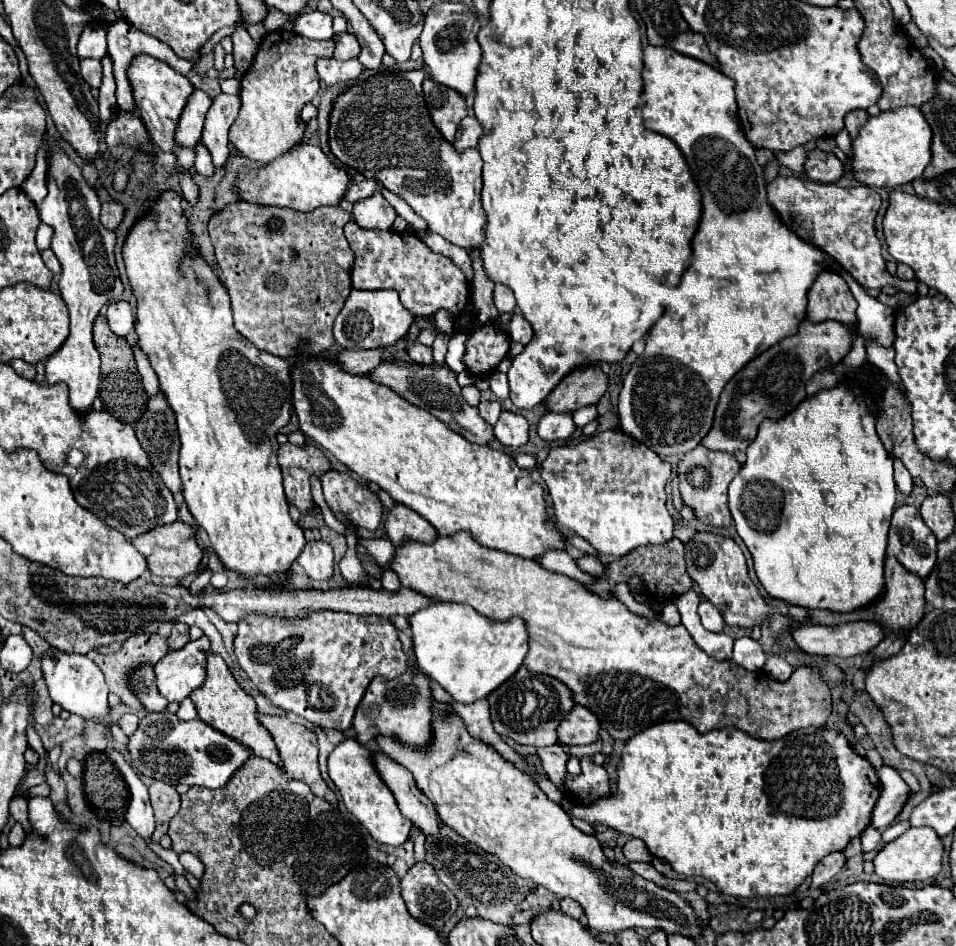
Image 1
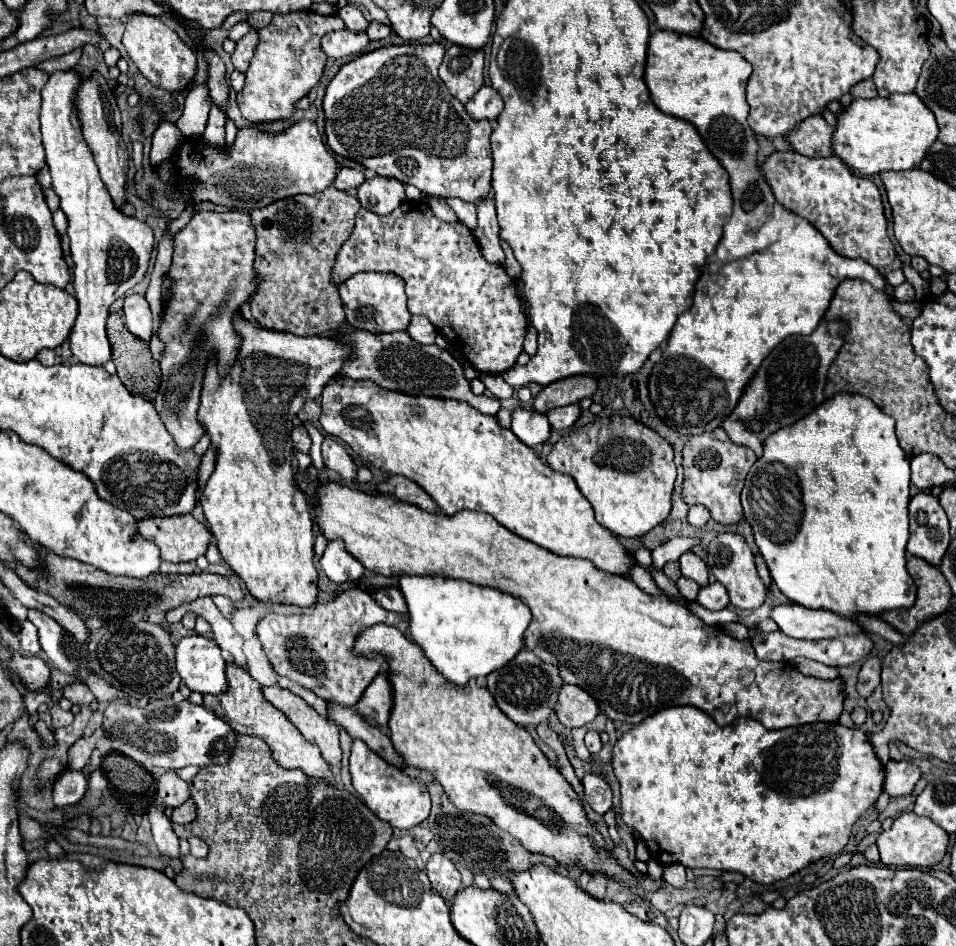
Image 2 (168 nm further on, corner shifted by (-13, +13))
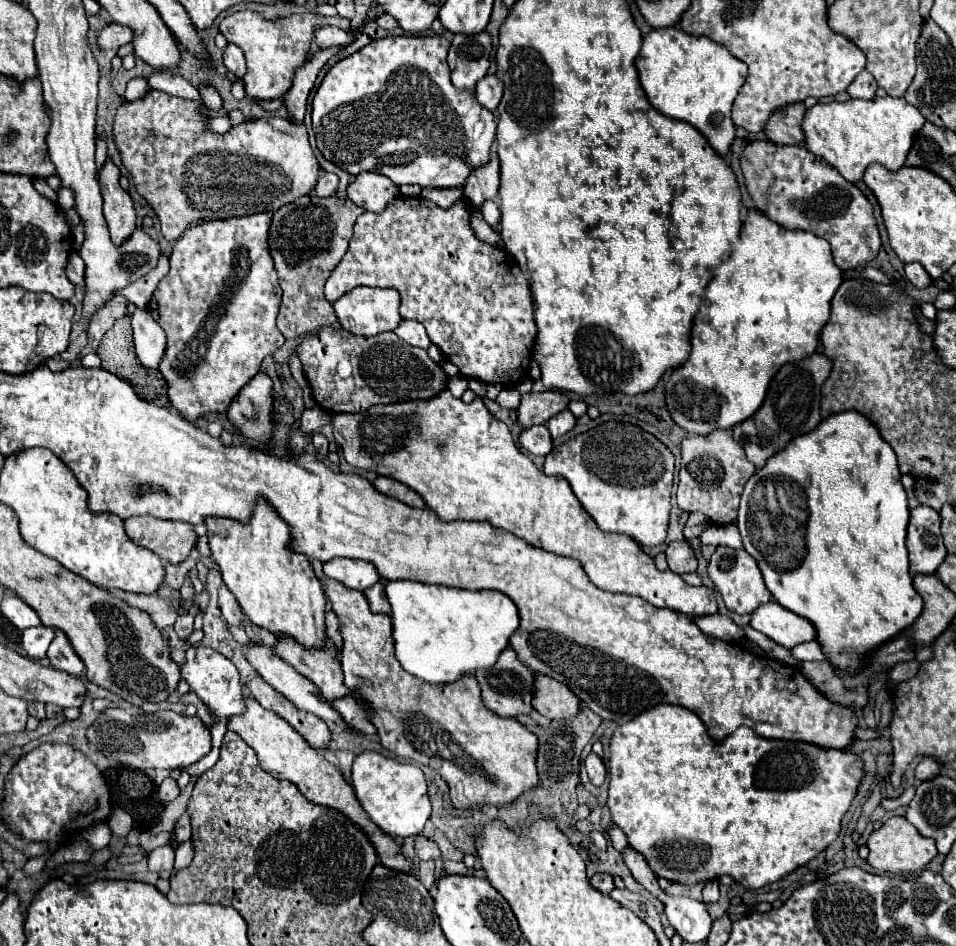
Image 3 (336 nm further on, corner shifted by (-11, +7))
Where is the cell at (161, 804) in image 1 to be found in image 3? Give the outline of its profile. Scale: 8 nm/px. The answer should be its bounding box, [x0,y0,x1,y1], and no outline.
[157,778,181,802]

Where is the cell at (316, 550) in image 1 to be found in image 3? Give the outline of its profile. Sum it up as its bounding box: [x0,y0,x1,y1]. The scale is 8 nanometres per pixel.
[323,558,379,590]

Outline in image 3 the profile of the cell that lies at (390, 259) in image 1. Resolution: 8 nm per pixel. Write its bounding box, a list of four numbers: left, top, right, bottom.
[325,196,537,386]

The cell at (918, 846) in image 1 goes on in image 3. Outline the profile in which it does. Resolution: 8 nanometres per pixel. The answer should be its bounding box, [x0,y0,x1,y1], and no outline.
[867,816,937,874]

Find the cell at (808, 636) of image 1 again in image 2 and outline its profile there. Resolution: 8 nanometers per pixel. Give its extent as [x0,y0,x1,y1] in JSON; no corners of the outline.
[771,604,861,640]

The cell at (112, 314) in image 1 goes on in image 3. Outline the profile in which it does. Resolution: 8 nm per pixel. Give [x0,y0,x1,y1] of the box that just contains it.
[133,308,167,368]

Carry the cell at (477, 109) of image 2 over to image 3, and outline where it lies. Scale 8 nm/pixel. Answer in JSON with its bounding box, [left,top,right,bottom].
[475,74,503,112]

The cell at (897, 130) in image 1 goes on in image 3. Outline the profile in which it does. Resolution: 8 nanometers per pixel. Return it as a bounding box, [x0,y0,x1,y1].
[801,98,925,182]

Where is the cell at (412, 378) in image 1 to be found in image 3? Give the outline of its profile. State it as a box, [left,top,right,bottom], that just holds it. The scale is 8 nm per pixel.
[297,326,447,414]

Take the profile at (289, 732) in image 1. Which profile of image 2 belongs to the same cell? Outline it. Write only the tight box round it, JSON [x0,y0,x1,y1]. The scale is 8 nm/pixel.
[263,686,341,768]

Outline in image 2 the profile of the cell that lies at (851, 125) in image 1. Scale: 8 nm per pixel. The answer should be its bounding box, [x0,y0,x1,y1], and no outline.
[851,80,877,100]

